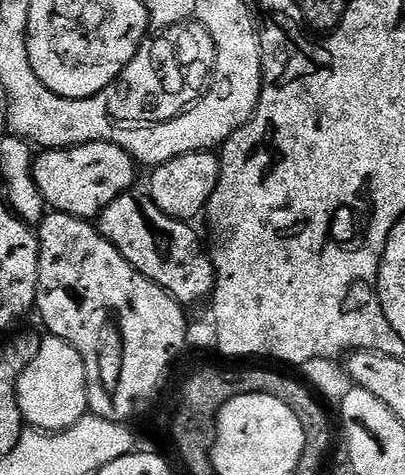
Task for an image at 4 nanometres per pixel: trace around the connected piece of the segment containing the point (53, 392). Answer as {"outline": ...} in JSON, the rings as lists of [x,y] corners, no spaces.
{"outline":[[[54,338],[44,339],[37,358],[29,362],[17,386],[19,409],[24,421],[41,432],[63,432],[72,428],[82,416],[88,415],[87,379],[85,362],[69,342]]]}

